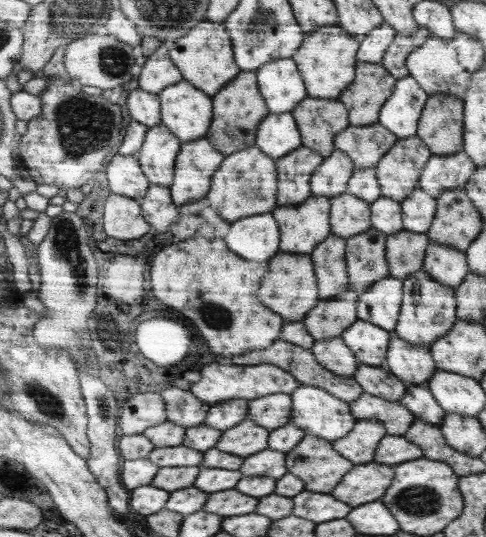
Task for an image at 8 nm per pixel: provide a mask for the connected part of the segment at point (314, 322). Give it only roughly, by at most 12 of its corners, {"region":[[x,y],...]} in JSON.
{"region":[[351,288],[319,300],[304,326],[314,340],[339,337],[358,319]]}

